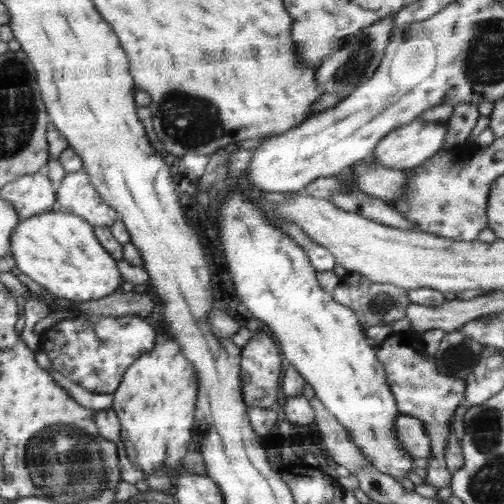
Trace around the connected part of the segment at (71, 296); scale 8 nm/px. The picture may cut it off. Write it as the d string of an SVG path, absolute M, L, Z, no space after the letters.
M46 212L38 216L30 216L29 219L21 220L20 226L12 236L12 251L16 266L30 276L42 288L51 292L62 302L92 301L104 299L106 296L120 291L125 277L121 275L117 267L117 260L97 239L96 228L81 216L68 212Z

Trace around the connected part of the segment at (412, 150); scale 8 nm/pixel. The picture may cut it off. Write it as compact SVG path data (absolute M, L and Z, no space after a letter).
M414 119L384 136L369 158L386 167L412 169L436 154L448 132L447 123L428 123Z

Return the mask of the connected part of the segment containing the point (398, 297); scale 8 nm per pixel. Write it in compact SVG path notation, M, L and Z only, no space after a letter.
M347 271L338 279L338 285L333 290L332 296L336 302L354 310L362 330L376 325L389 325L394 320L404 318L407 315L406 309L411 303L408 298L408 289L396 286L394 283L375 283L368 280L366 276L362 276L360 272L354 271Z

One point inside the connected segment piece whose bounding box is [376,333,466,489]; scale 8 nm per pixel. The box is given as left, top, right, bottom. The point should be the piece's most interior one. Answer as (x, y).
(419, 390)

